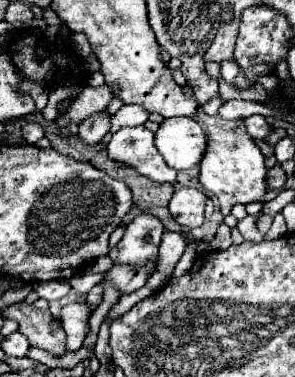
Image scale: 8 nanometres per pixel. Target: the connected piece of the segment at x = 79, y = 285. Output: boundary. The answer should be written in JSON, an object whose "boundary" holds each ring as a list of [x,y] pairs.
{"boundary":[[[83,272],[72,277],[69,283],[75,291],[86,295],[96,284],[102,281],[106,273],[107,272],[93,274]]]}

